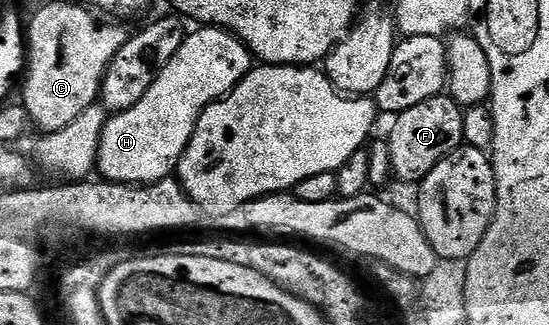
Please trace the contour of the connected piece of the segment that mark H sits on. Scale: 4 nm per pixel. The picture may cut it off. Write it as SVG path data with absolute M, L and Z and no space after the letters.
M198 27L187 32L180 51L168 59L164 71L156 75L152 87L148 87L144 99L128 111L107 116L106 125L102 128L102 138L98 148L96 173L101 180L115 181L121 185L151 185L157 181L166 181L177 170L180 159L194 134L200 115L213 101L231 93L246 78L252 68L252 54L246 44L234 33L217 27Z

